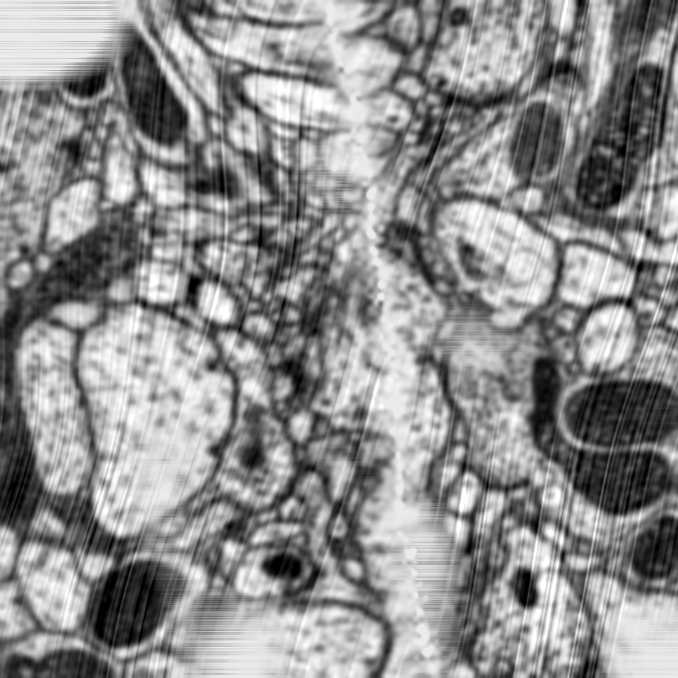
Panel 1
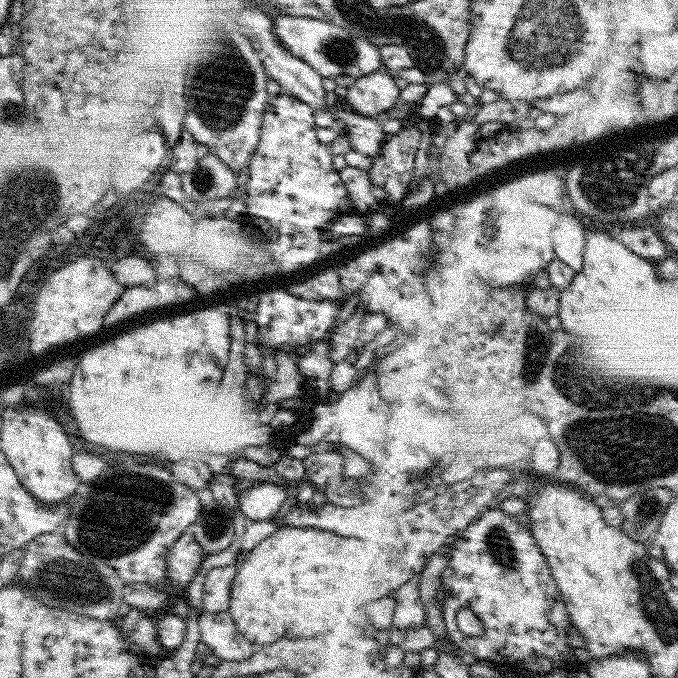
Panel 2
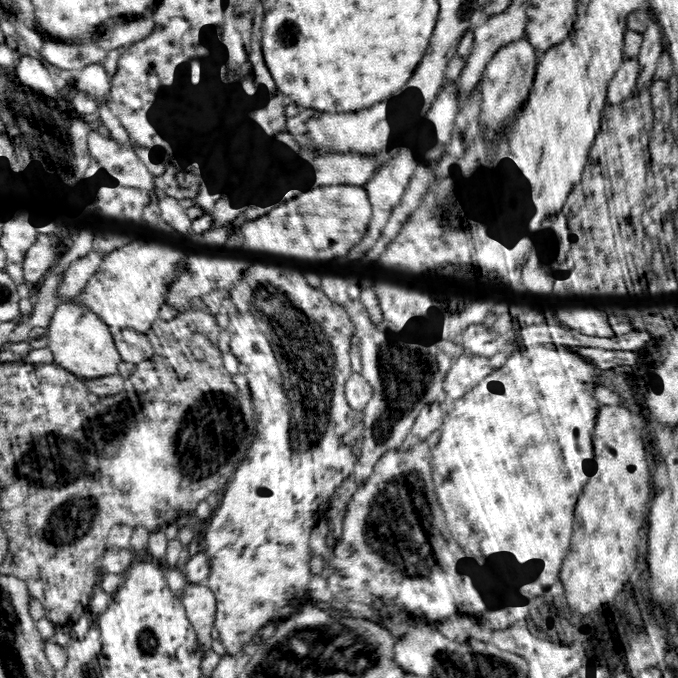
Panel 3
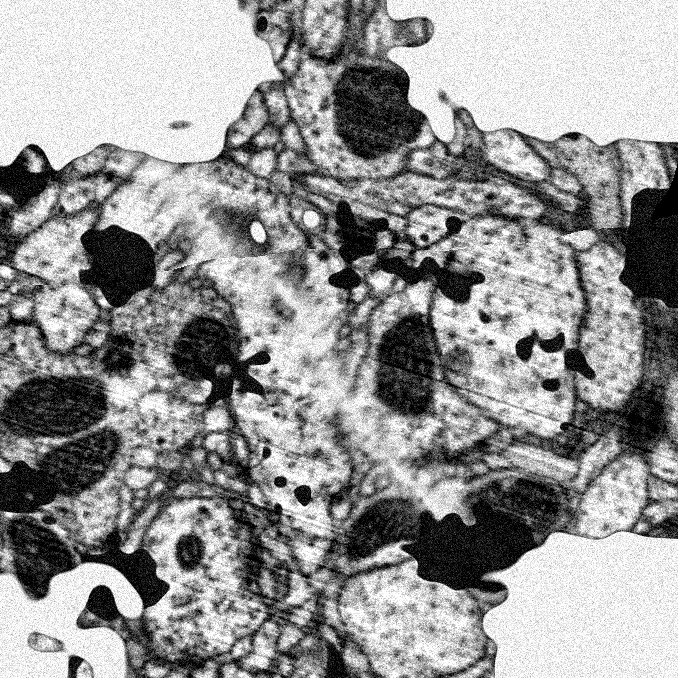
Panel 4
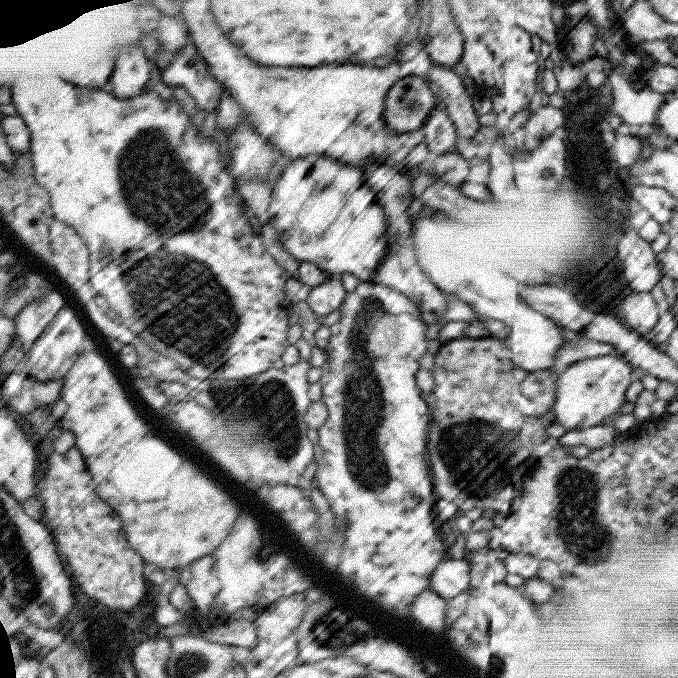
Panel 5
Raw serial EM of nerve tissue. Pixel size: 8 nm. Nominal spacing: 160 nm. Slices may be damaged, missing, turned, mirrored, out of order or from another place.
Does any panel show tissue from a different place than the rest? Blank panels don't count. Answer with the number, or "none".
none

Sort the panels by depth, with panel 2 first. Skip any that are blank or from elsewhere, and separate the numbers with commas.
2, 1, 4, 3, 5

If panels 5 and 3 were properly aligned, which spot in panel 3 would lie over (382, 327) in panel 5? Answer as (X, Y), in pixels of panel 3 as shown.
(261, 300)

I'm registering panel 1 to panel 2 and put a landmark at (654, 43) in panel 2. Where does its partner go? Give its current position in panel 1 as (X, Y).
(595, 17)

